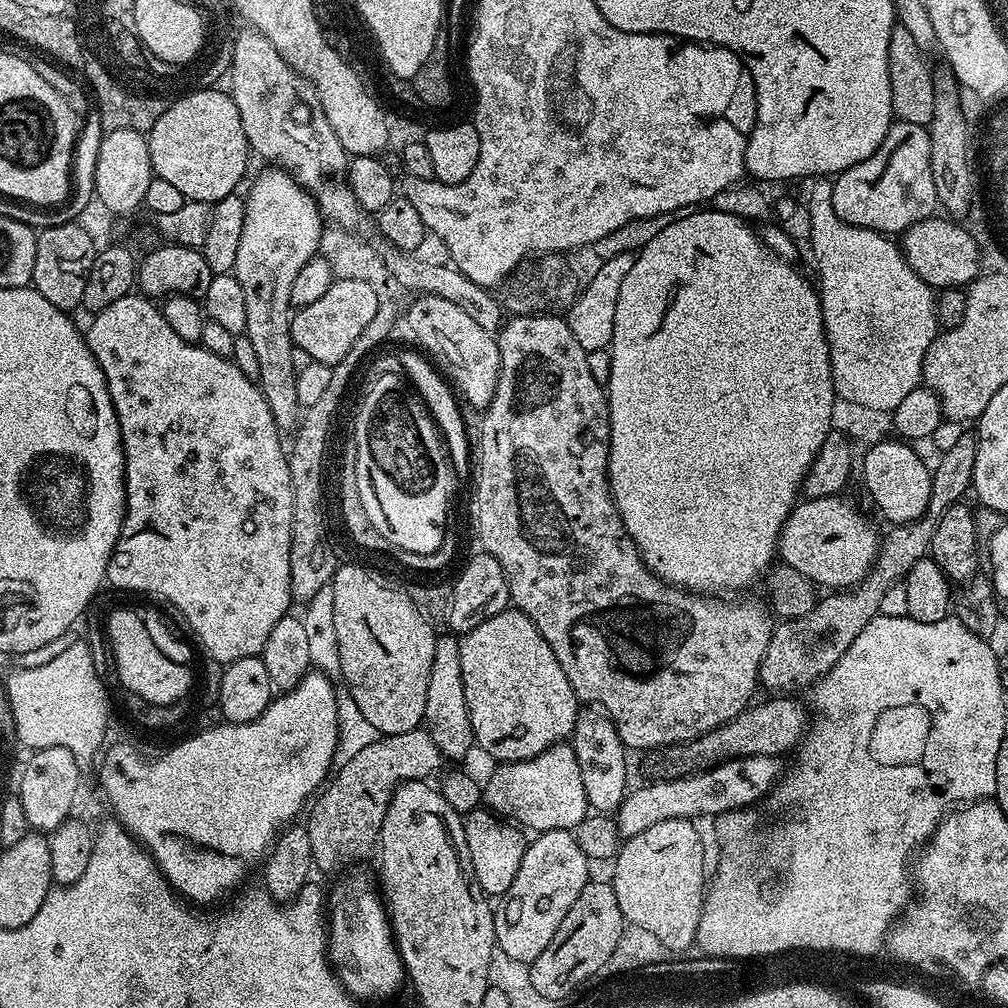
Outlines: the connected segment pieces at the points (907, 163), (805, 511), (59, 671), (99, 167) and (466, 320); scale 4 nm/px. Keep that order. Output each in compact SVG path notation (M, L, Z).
M896 120L888 127L882 146L862 162L850 166L844 172L837 172L832 180L832 205L842 218L842 222L852 224L855 228L869 228L885 234L902 234L910 226L929 219L932 211L937 211L938 201L934 174L930 166L930 134L928 128L914 122Z
M843 495L826 498L804 498L797 503L788 520L780 527L778 556L783 563L794 566L798 574L824 590L847 590L857 587L871 570L876 554L880 550L881 537L876 536L876 528Z
M79 642L62 650L58 658L51 659L45 665L21 668L14 672L6 682L6 689L20 742L38 748L66 746L81 766L88 766L96 755L97 759L105 747L108 692L100 681L91 646Z
M116 128L113 132L104 132L102 138L104 141L96 152L95 199L104 203L113 214L132 212L143 205L146 190L154 177L145 133Z
M420 294L415 299L408 308L408 324L420 339L419 347L459 393L465 405L473 404L477 410L487 408L496 393L500 373L500 351L496 336L482 330L474 318L469 318L459 306L454 306L454 302L446 302L446 298Z

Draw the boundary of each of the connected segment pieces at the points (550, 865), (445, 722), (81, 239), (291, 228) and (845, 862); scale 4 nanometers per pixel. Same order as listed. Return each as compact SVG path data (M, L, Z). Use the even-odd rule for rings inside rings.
M569 829L558 831L542 832L535 837L536 841L529 843L522 854L521 865L517 874L510 884L510 888L499 897L494 908L496 921L494 930L496 931L496 946L499 951L510 954L518 962L531 965L532 961L550 946L550 938L558 934L558 926L562 926L562 918L570 914L570 906L574 906L574 898L582 894L582 890L590 879L590 861L586 854L578 846L575 835Z
M437 635L434 646L434 662L430 670L430 686L426 686L426 730L432 735L434 746L438 746L441 757L460 760L474 748L470 714L466 706L466 690L462 682L460 665L460 642L455 635ZM448 635L448 636L444 636Z
M80 222L42 228L36 234L36 253L34 254L34 274L31 287L36 289L46 302L58 306L62 311L71 313L72 308L80 308L86 294L86 278L90 278L90 266L98 244Z
M275 166L265 169L257 174L252 189L246 192L242 242L238 242L234 274L242 286L242 294L246 294L246 335L258 354L260 392L274 414L277 428L288 434L302 416L291 354L294 309L290 286L294 286L294 278L298 278L302 266L319 253L326 221L314 197L300 186L292 173Z
M909 615L898 618L876 616L862 629L862 634L850 642L850 650L846 650L846 654L834 662L832 669L823 678L811 685L810 708L814 719L804 739L795 749L796 769L793 772L785 771L767 797L768 816L760 816L760 808L751 806L723 812L715 817L720 861L711 877L716 886L708 900L704 921L699 922L695 942L695 947L701 948L700 952L705 957L717 956L719 953L743 955L770 952L773 949L787 948L791 944L835 945L836 948L859 949L866 958L871 957L872 951L880 944L881 935L886 932L892 913L907 908L910 903L914 892L914 884L910 879L910 861L917 849L932 839L932 831L940 825L940 821L953 806L987 800L996 795L998 750L1006 738L1006 694L1000 681L998 652L992 646L981 636L975 636L962 621L955 618L942 622L918 622Z

